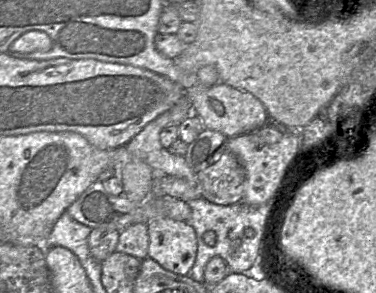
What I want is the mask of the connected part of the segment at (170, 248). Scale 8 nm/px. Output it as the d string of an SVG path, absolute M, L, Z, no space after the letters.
M155 217L147 222L149 246L147 257L164 269L188 275L197 255L194 228L184 221Z

